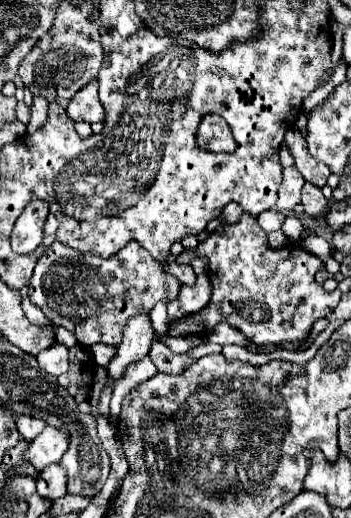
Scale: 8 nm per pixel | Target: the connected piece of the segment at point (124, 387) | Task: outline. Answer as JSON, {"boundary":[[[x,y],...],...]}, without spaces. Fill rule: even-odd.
{"boundary":[[[149,356],[144,357],[137,363],[130,364],[130,366],[126,368],[124,376],[116,383],[113,389],[110,402],[110,414],[113,419],[119,418],[124,396],[136,388],[138,384],[150,379],[156,373],[156,367]]]}

